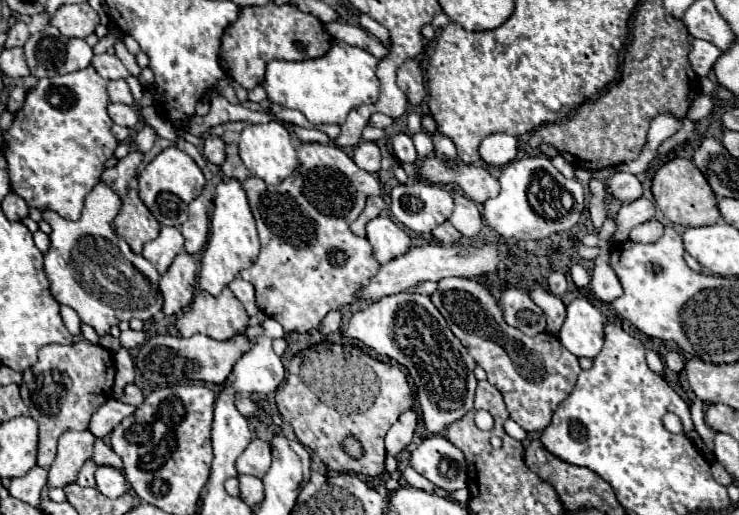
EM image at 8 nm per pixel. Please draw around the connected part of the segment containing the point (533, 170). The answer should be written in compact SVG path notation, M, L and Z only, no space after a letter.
M523 157L517 161L511 161L501 169L501 193L495 199L487 199L483 203L485 219L487 223L501 233L503 237L515 237L515 239L545 239L551 233L561 233L577 225L583 209L585 209L585 187L577 179L563 177L553 163L547 157Z

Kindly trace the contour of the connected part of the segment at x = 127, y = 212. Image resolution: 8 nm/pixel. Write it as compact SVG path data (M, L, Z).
M129 189L127 197L123 197L123 205L113 221L113 227L115 233L129 243L133 253L141 253L143 245L155 239L161 231L159 221L143 205L137 189Z

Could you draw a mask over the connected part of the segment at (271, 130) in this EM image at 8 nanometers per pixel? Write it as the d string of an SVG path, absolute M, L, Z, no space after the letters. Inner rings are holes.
M271 121L265 125L247 125L241 131L241 139L237 147L239 147L239 157L245 163L245 167L251 171L251 175L261 177L269 185L277 185L285 177L289 177L299 165L291 135L283 123Z

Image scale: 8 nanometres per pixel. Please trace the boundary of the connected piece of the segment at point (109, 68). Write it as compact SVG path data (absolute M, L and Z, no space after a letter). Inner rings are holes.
M103 53L103 55L93 55L93 61L91 65L95 67L95 71L103 77L103 79L125 79L129 73L127 73L127 67L115 57L115 55L109 55L109 53Z

